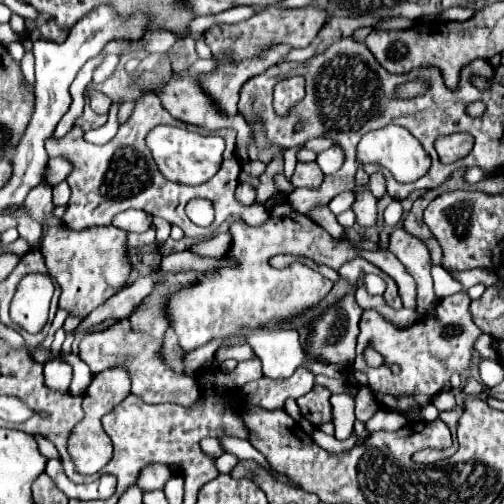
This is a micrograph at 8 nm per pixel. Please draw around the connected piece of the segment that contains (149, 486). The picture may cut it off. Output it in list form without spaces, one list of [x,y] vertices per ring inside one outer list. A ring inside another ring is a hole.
[[[160,464],[144,466],[144,470],[140,470],[138,486],[142,490],[162,490],[166,480],[168,480],[168,476],[170,476],[168,466],[160,466]]]

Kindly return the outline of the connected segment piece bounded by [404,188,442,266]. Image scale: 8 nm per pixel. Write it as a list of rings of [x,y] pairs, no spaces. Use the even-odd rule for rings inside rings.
[[[438,188],[438,190],[428,190],[426,194],[422,194],[422,196],[412,204],[412,210],[410,210],[410,214],[406,216],[406,220],[404,220],[404,230],[410,232],[412,236],[420,238],[420,240],[426,244],[426,248],[428,248],[430,254],[432,254],[432,264],[434,264],[434,266],[442,266],[442,262],[440,262],[442,250],[440,250],[440,244],[436,242],[434,234],[432,234],[432,232],[428,230],[428,226],[424,224],[424,220],[422,220],[422,210],[438,196],[438,192],[442,192],[442,190],[440,190],[440,188]]]

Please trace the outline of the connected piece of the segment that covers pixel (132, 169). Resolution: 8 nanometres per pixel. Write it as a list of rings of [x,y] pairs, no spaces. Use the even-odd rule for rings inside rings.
[[[144,92],[140,98],[136,98],[134,110],[130,114],[130,118],[120,124],[118,134],[104,146],[94,146],[90,142],[84,140],[84,130],[80,126],[72,126],[72,130],[64,136],[64,138],[48,138],[46,144],[46,152],[48,158],[66,158],[72,164],[72,172],[66,176],[66,182],[72,190],[70,202],[66,206],[66,212],[62,216],[62,222],[68,230],[86,230],[92,226],[108,226],[112,222],[112,218],[118,212],[124,212],[128,208],[136,208],[136,210],[144,210],[152,216],[164,218],[170,224],[176,224],[184,230],[186,236],[190,238],[204,238],[210,236],[224,220],[230,218],[242,218],[244,222],[258,226],[262,222],[266,222],[266,210],[264,206],[250,206],[250,212],[246,206],[242,206],[236,198],[234,198],[234,190],[238,186],[238,174],[240,174],[240,160],[236,156],[236,132],[234,130],[220,130],[218,136],[222,136],[226,140],[226,150],[224,150],[224,170],[218,170],[208,182],[200,184],[200,186],[182,186],[176,182],[166,180],[152,156],[150,150],[144,144],[144,136],[148,134],[148,130],[152,130],[156,124],[170,124],[170,126],[186,126],[186,128],[196,128],[190,124],[184,124],[176,118],[172,118],[160,104],[158,96],[154,92]],[[192,198],[208,198],[214,204],[214,212],[216,218],[208,228],[200,228],[194,222],[190,222],[190,218],[184,212],[184,206],[188,204],[188,200]]]

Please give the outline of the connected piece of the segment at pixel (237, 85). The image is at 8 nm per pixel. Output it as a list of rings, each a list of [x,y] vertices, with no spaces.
[[[274,46],[272,50],[266,50],[262,56],[254,60],[246,60],[240,64],[220,64],[218,74],[208,74],[202,78],[202,86],[206,92],[216,100],[216,104],[228,112],[236,114],[236,104],[238,104],[238,94],[244,82],[248,78],[254,78],[256,74],[262,74],[266,68],[278,64],[278,60],[288,52],[288,46]]]

